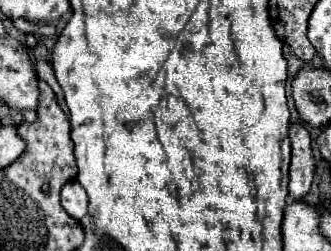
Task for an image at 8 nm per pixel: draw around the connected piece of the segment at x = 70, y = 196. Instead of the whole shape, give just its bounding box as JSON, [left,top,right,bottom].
[61,182,87,220]

